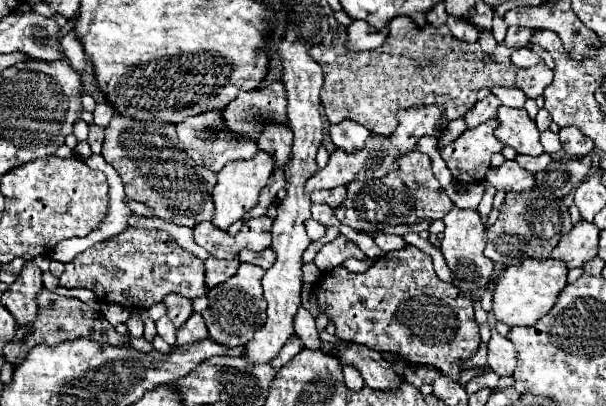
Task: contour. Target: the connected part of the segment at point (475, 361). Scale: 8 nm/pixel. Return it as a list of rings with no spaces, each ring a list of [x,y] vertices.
[[[481,343],[478,352],[468,360],[459,362],[463,369],[483,368],[487,364],[487,344]]]

